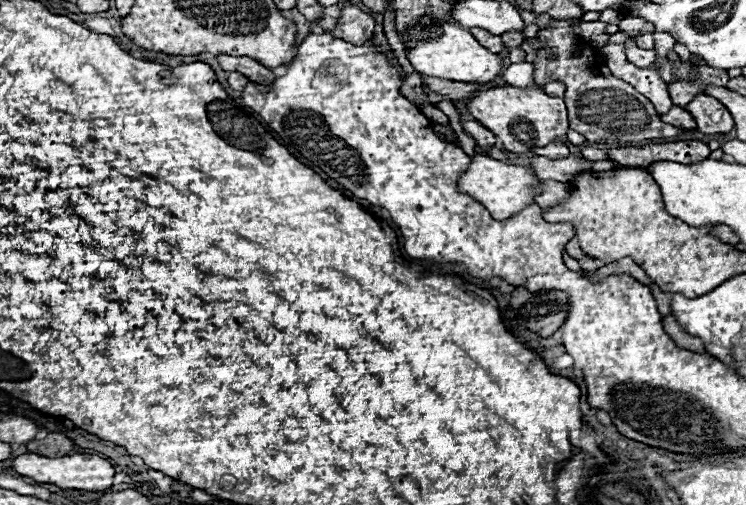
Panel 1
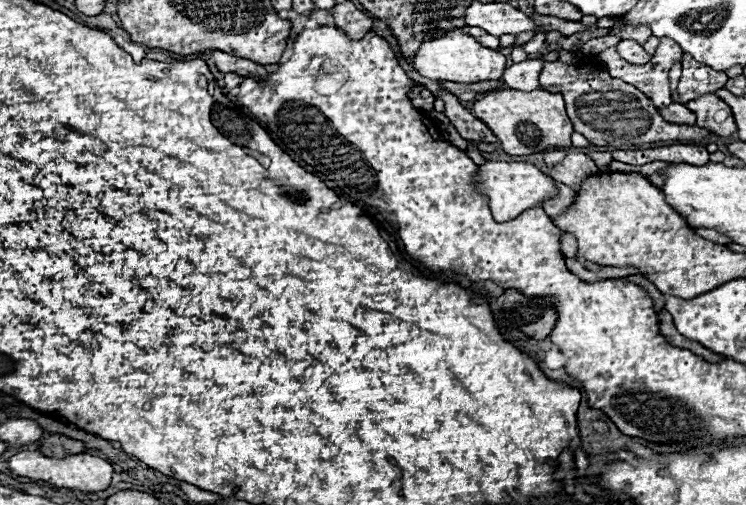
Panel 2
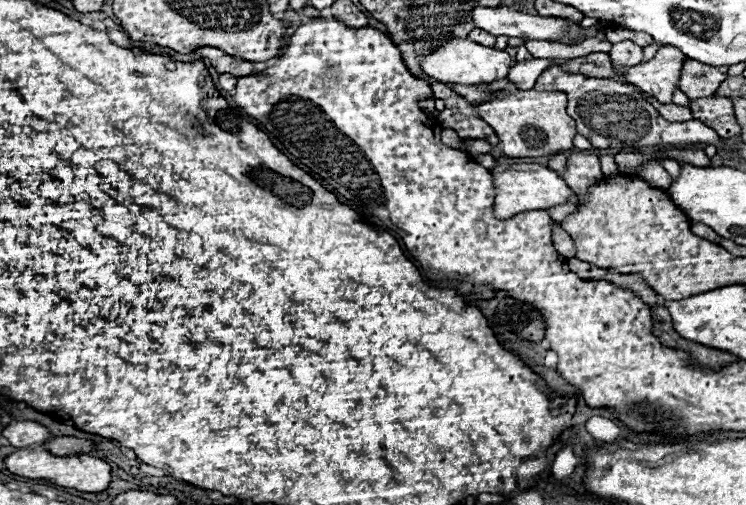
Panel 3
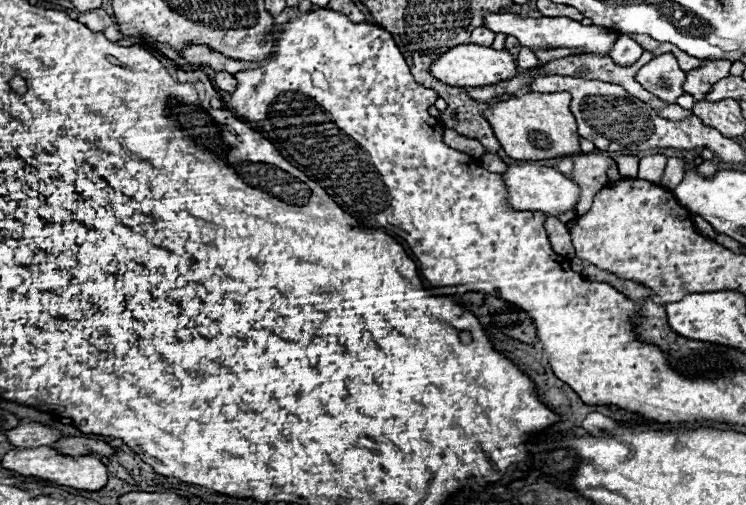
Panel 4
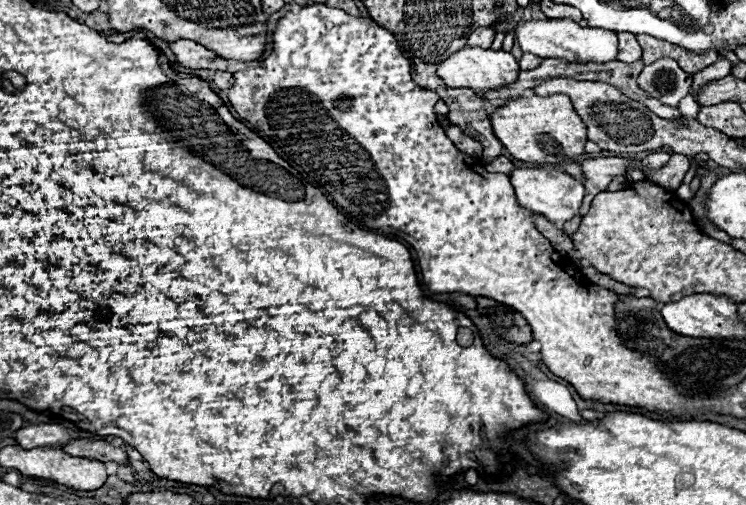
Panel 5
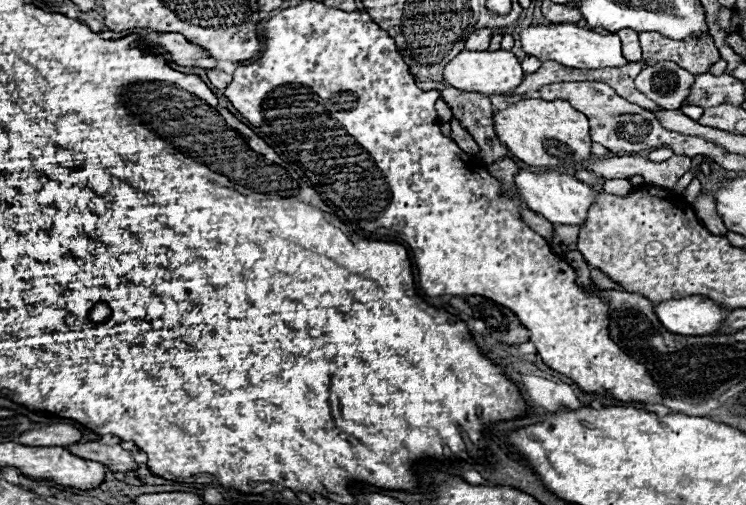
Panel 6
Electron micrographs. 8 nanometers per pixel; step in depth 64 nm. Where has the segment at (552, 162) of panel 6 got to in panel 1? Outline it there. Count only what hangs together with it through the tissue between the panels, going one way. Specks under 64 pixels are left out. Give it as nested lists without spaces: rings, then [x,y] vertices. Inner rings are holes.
[[[498,86],[498,88],[490,88],[490,90],[482,90],[476,92],[476,96],[472,100],[468,100],[468,112],[474,116],[474,120],[478,120],[482,126],[486,126],[490,132],[494,132],[496,138],[500,138],[500,142],[504,144],[504,148],[508,152],[514,154],[524,154],[530,152],[530,148],[540,148],[546,146],[554,140],[562,140],[564,144],[570,146],[568,142],[568,118],[566,118],[566,106],[562,98],[554,98],[548,96],[542,88],[514,88],[514,86]]]

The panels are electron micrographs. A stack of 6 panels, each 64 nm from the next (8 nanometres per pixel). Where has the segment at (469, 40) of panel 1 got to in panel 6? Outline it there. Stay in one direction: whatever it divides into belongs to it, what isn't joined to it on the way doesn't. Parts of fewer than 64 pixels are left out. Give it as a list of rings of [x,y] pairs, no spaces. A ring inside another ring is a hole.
[[[462,50],[446,68],[444,78],[450,86],[464,90],[464,92],[478,92],[482,96],[494,94],[512,94],[524,80],[524,72],[520,68],[518,58],[512,52],[496,50],[496,52],[468,52]]]

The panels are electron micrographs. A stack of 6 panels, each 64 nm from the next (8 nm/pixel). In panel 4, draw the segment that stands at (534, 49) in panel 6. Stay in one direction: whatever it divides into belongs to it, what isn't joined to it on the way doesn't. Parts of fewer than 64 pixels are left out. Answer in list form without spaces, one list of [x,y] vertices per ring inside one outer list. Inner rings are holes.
[[[496,12],[486,14],[486,28],[490,28],[496,34],[510,34],[516,36],[520,46],[524,48],[578,48],[582,54],[596,54],[596,56],[608,56],[612,52],[612,46],[616,42],[616,34],[606,28],[598,26],[584,26],[570,18],[520,18],[510,12]]]

